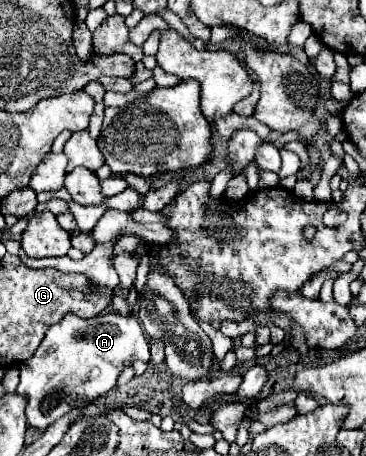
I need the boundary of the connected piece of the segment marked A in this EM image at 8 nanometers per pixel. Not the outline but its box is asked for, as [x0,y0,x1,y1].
[18,314,150,432]

